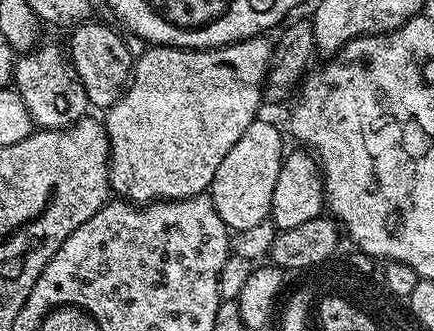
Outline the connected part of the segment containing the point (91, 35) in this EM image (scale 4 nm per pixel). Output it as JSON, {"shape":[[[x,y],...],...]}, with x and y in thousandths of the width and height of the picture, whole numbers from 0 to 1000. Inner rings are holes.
{"shape":[[[221,60],[189,66],[187,76],[166,82],[161,103],[168,106],[159,115],[154,160],[191,254],[191,278],[207,323],[249,326],[265,317],[297,254],[311,184],[311,169],[293,145],[288,115]]]}

